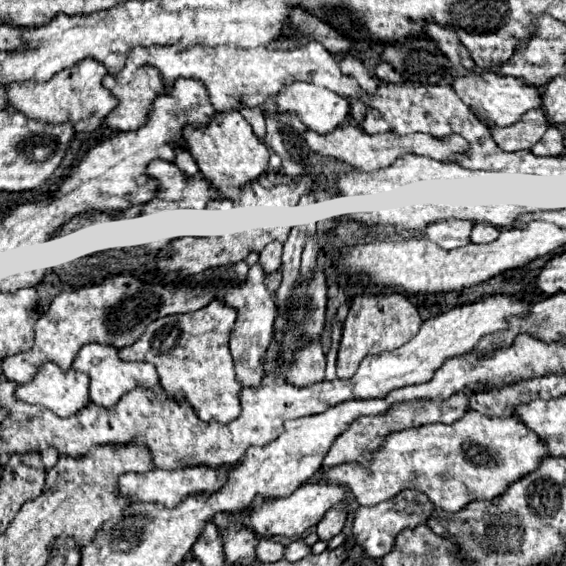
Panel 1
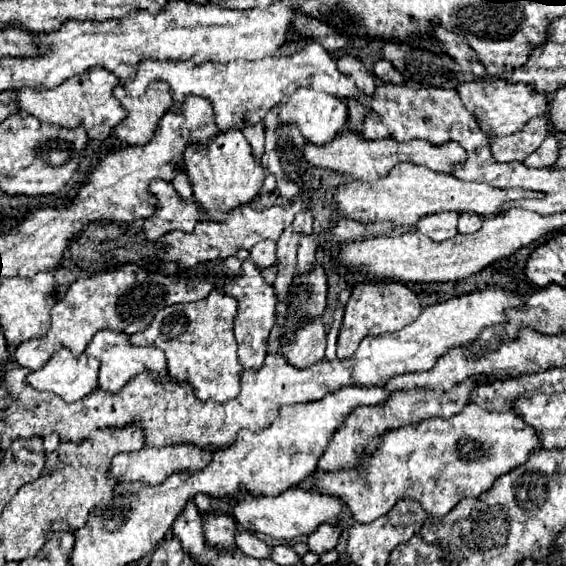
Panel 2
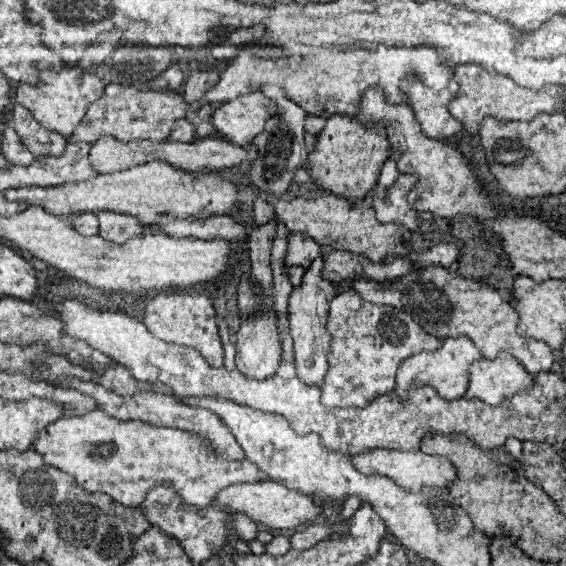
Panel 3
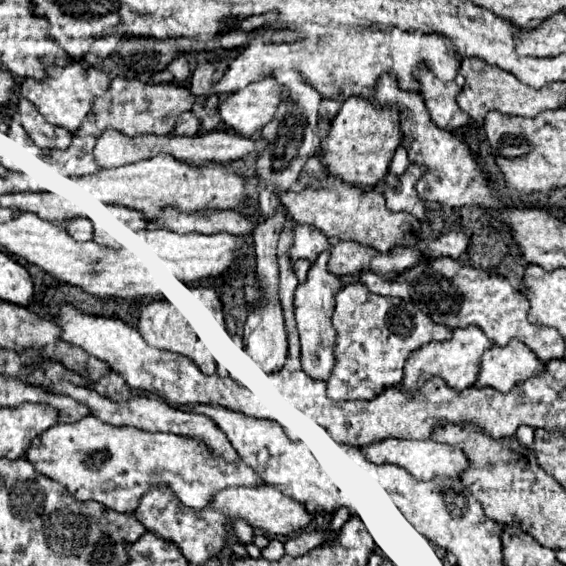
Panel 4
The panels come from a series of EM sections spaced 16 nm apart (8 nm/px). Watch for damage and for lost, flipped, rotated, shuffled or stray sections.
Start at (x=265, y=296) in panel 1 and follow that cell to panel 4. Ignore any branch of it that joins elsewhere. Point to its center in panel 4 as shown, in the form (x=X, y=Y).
(x=315, y=300)

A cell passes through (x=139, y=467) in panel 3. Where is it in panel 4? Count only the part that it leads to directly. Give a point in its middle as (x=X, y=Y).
(x=119, y=466)

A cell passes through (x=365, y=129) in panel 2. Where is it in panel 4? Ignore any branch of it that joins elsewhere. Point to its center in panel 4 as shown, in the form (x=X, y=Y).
(x=189, y=124)

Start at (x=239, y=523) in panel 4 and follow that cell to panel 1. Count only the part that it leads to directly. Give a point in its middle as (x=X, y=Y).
(x=329, y=526)

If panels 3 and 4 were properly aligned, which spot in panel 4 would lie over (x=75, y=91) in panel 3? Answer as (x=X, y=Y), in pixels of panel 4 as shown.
(x=80, y=85)

